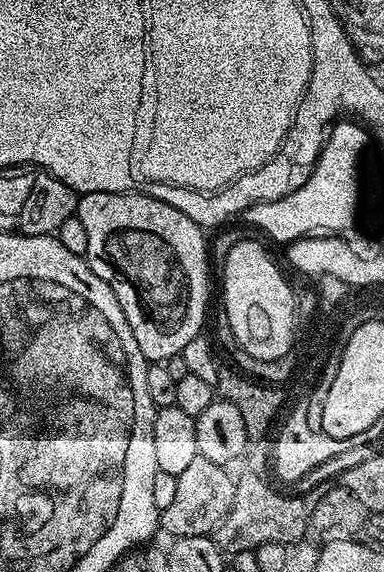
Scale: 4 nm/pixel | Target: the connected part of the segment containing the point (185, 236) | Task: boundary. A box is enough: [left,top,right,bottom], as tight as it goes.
[75,192,211,364]

